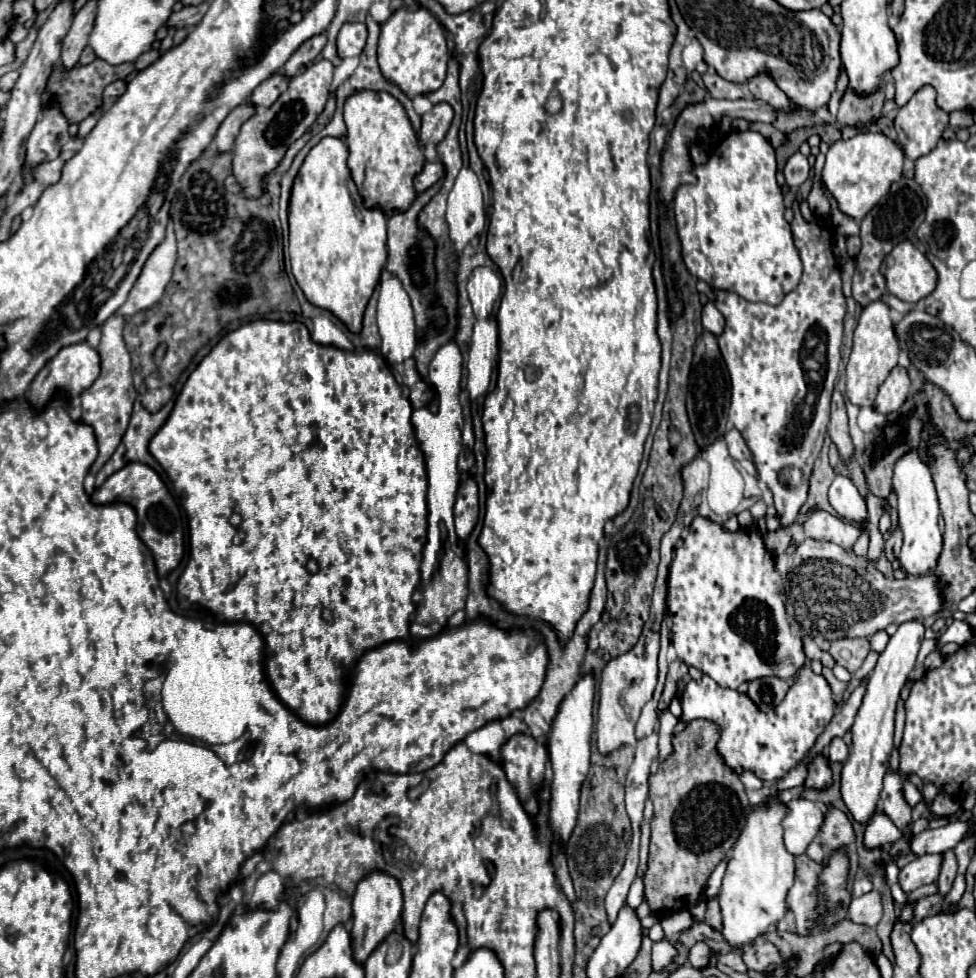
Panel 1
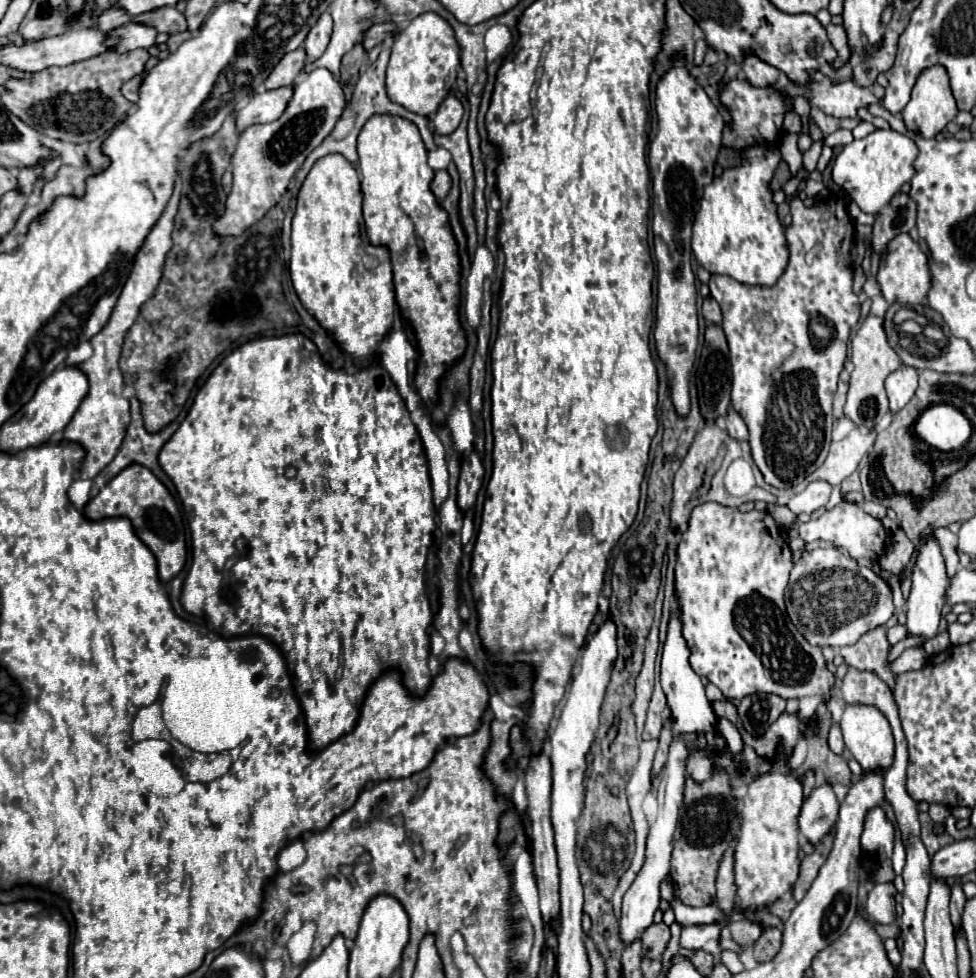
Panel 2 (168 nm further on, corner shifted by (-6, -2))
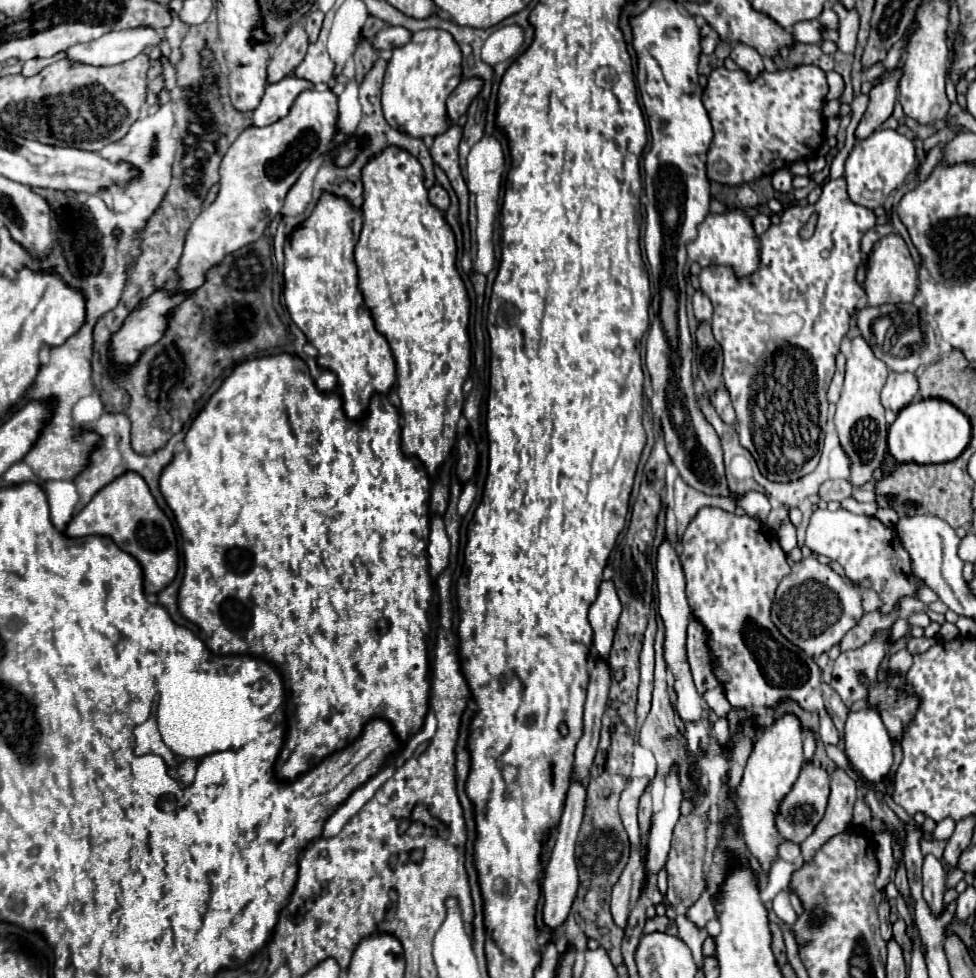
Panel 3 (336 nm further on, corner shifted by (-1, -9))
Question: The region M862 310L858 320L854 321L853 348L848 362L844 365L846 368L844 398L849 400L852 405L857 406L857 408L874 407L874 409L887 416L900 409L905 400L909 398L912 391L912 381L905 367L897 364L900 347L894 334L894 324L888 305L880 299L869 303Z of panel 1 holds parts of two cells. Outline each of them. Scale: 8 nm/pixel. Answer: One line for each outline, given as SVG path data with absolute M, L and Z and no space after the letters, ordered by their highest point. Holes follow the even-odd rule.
M880 299L869 303L862 310L858 320L854 321L853 348L848 362L844 365L844 398L857 408L874 407L879 387L885 382L891 369L898 365L900 353L888 305Z
M896 365L879 387L874 409L887 416L902 407L911 395L911 391L912 381L908 371L905 367Z

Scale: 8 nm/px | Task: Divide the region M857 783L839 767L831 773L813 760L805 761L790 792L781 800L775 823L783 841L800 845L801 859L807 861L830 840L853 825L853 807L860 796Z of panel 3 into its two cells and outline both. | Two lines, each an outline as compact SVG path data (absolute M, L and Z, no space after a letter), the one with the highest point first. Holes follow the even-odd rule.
M813 760L805 761L794 786L781 800L778 812L775 813L776 828L783 841L802 845L802 842L814 832L814 828L824 817L830 791L831 777L825 767Z
M834 767L829 775L831 791L824 817L818 822L814 832L800 845L802 861L810 860L827 840L853 825L853 807L860 796L857 783L850 778L846 770L839 767Z

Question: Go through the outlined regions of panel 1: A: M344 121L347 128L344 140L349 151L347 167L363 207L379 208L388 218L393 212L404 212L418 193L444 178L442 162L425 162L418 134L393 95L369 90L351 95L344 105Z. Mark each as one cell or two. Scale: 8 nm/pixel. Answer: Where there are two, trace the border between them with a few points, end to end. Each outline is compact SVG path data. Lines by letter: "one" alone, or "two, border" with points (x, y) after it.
A: two, border (426, 162), (413, 178), (414, 190), (417, 193)

